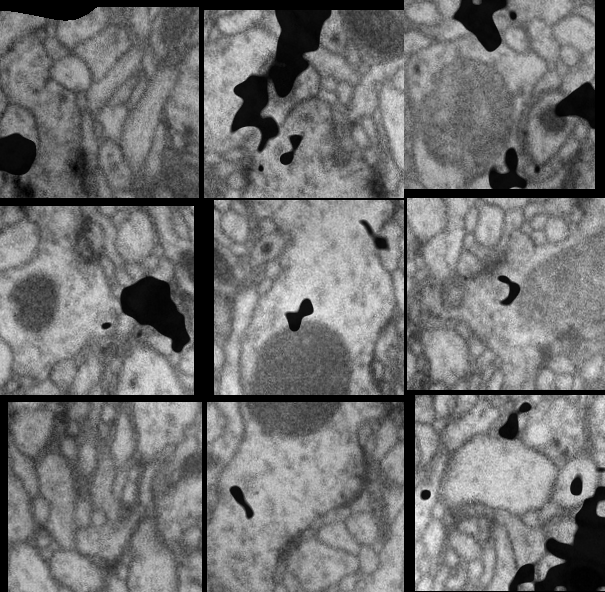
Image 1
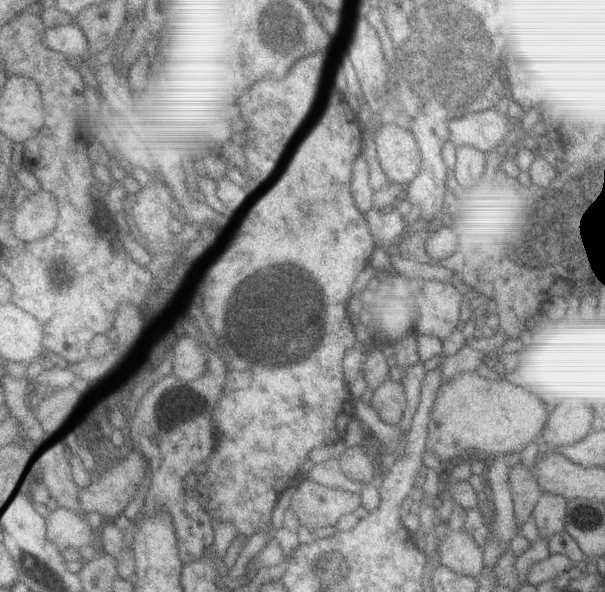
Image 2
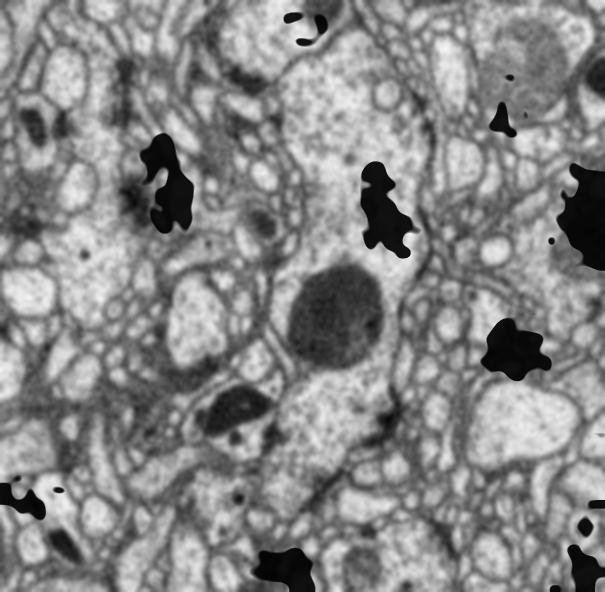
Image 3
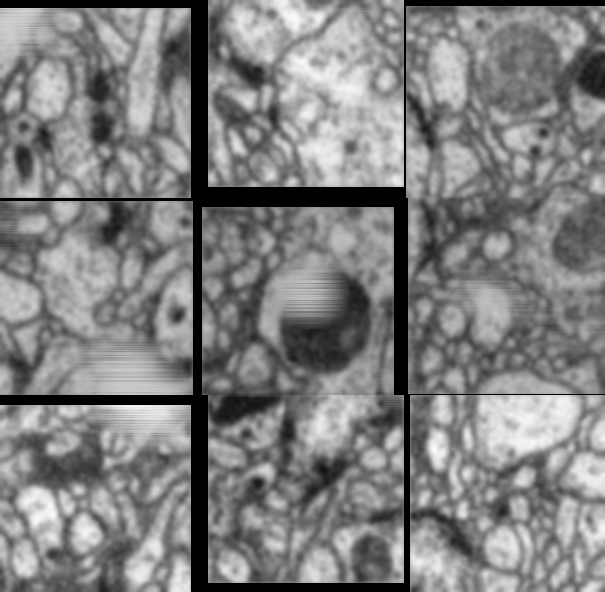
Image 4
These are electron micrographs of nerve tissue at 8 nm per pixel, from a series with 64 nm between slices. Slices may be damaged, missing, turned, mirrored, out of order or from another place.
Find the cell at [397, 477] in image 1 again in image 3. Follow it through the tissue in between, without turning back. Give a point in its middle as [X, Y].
[435, 410]

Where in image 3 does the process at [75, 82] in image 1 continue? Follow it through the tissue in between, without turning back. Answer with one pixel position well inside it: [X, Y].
[103, 9]

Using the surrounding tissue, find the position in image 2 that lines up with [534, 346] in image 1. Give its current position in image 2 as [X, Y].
[527, 290]

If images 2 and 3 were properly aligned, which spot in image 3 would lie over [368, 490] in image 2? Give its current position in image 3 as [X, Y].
[408, 492]

